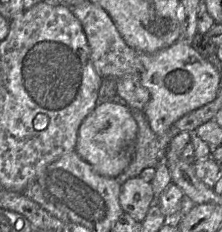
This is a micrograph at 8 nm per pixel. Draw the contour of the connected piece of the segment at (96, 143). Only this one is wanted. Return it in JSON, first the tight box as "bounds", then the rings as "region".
{"bounds":[75,102,138,177],"region":[[[115,102],[97,104],[80,125],[75,151],[100,175],[117,177],[130,164],[138,126],[129,107]]]}

